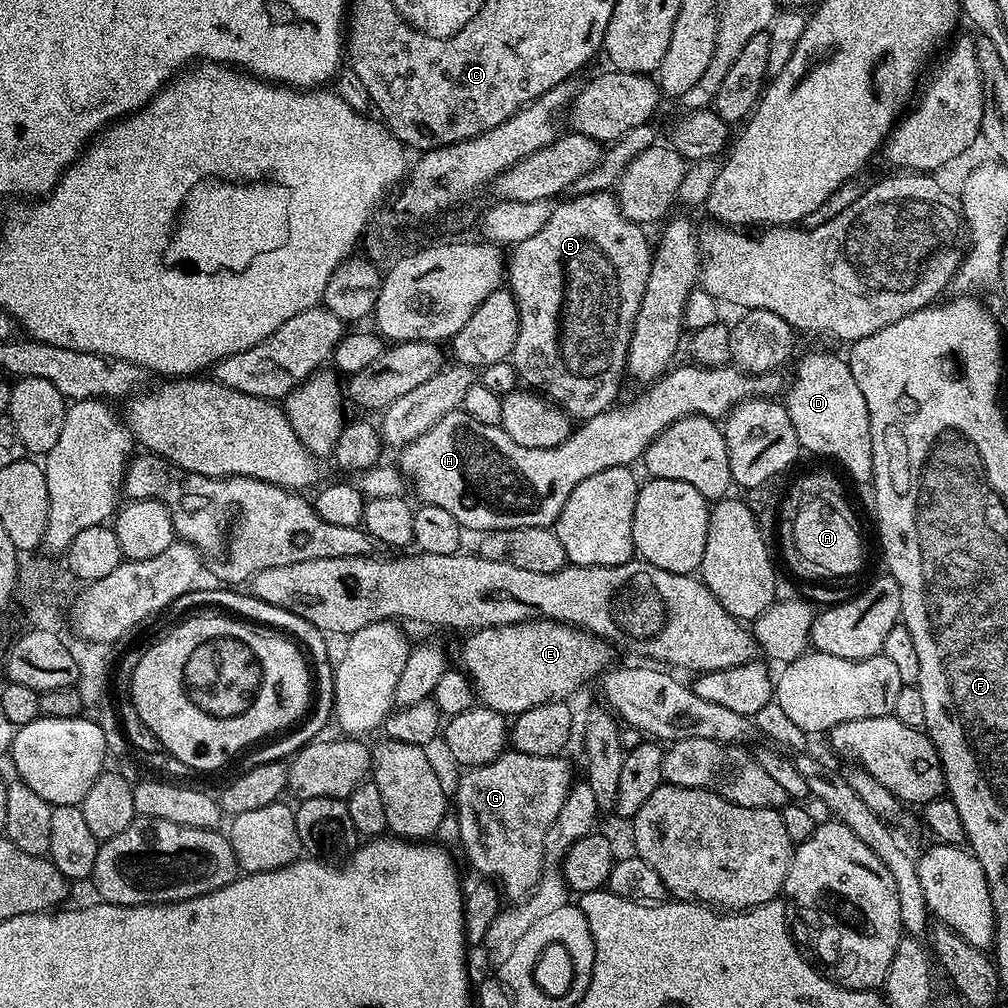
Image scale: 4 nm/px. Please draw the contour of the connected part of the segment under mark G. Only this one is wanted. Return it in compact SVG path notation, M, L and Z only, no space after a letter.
M506 750L494 762L469 768L463 774L456 788L456 800L454 796L454 816L456 812L460 844L472 863L471 871L491 880L507 899L508 896L512 899L509 901L520 902L516 900L531 897L546 870L546 830L550 830L558 810L562 810L562 802L566 802L574 783L571 766L560 756L535 756Z

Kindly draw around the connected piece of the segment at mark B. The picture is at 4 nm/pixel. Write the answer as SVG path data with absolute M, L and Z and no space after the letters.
M611 191L590 193L585 196L573 196L564 198L557 203L556 209L546 224L530 238L515 245L511 249L506 260L506 287L512 293L518 306L520 315L520 329L518 330L518 342L514 342L514 350L510 357L510 363L516 367L517 377L524 380L529 389L543 394L553 404L564 409L573 421L583 422L594 418L598 414L607 412L609 408L617 403L616 395L620 392L620 383L626 380L626 369L628 367L628 347L634 330L636 315L642 302L642 294L646 290L646 282L650 278L650 266L652 265L653 245L648 244L648 236L641 225L630 222L626 214L622 214L619 199Z

